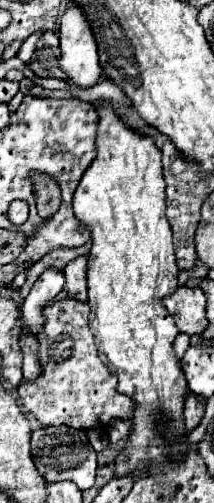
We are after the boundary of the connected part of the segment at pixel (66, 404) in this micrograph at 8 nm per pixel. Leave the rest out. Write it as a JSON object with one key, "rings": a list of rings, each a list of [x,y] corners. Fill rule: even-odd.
{"rings":[[[66,298],[44,308],[46,324],[38,336],[42,374],[36,382],[20,384],[20,400],[44,426],[70,426],[78,430],[106,430],[112,418],[130,420],[134,402],[116,390],[116,378],[100,362],[94,336],[88,330],[88,304]],[[34,398],[42,412],[34,412]]]}

